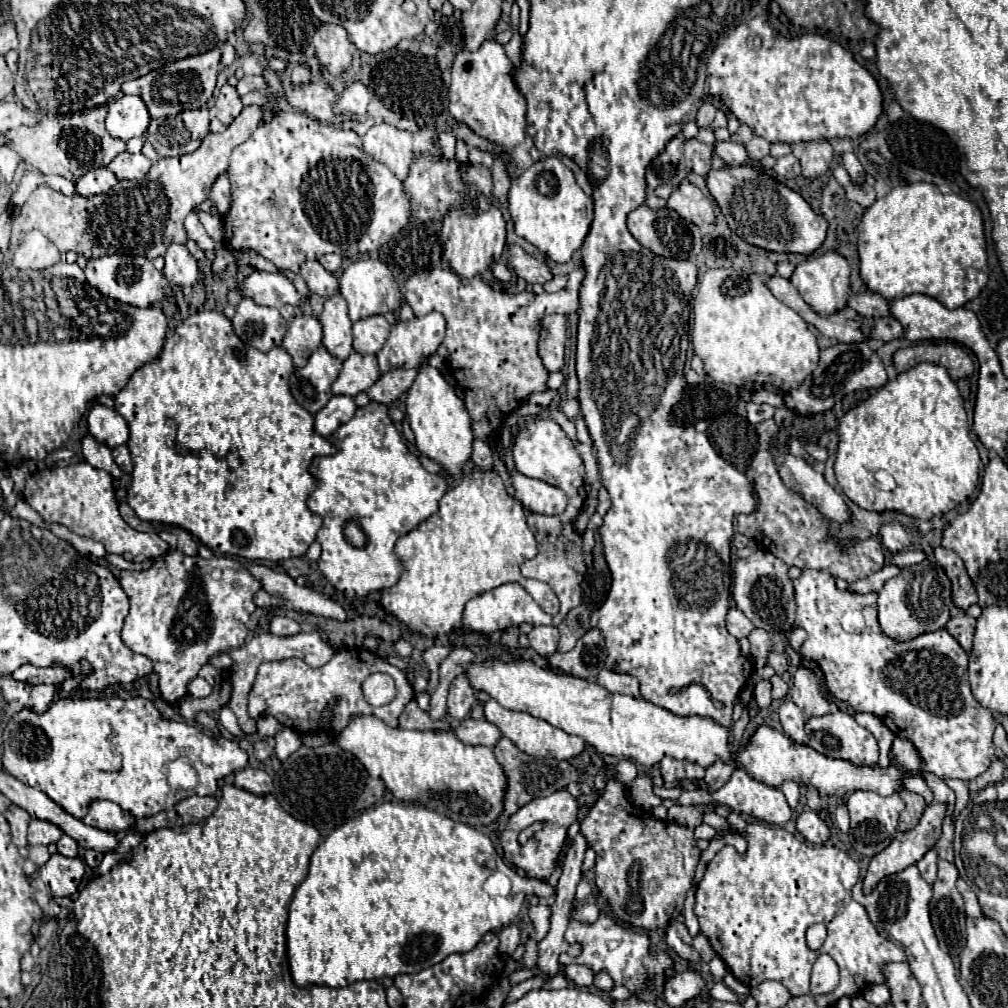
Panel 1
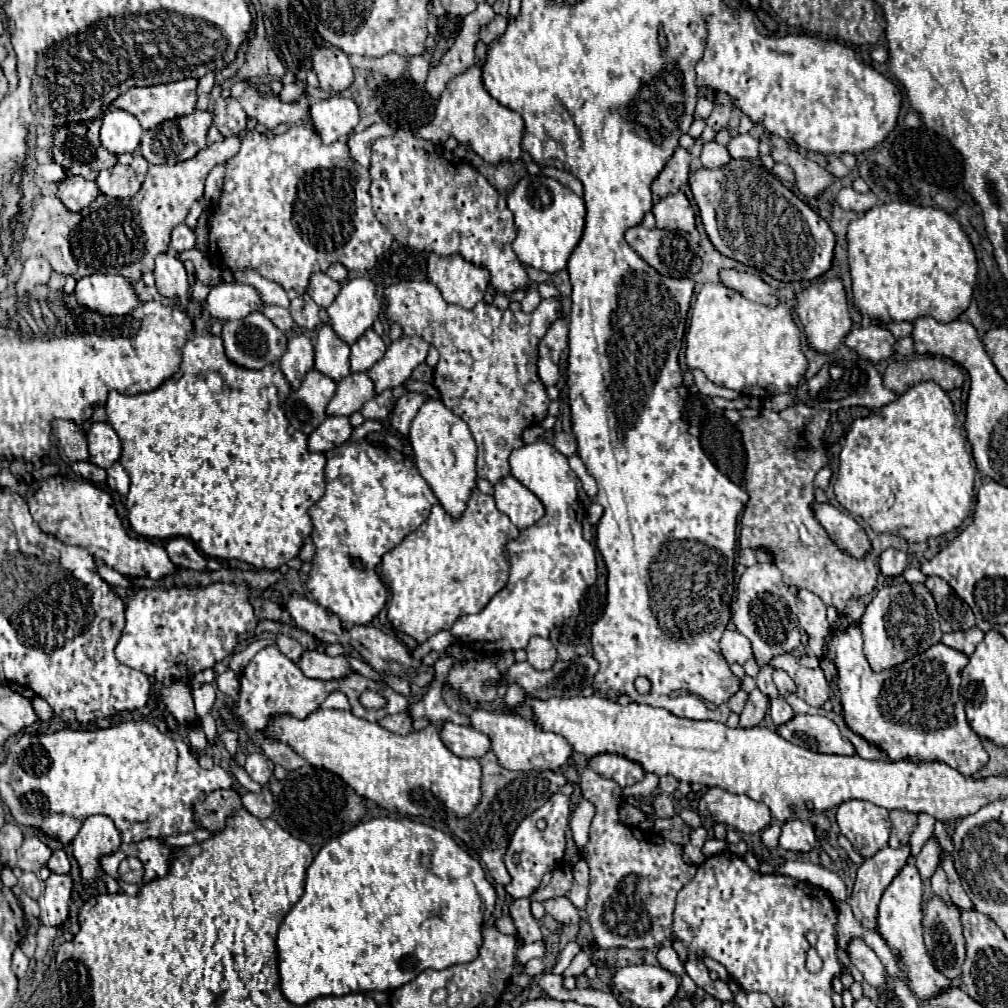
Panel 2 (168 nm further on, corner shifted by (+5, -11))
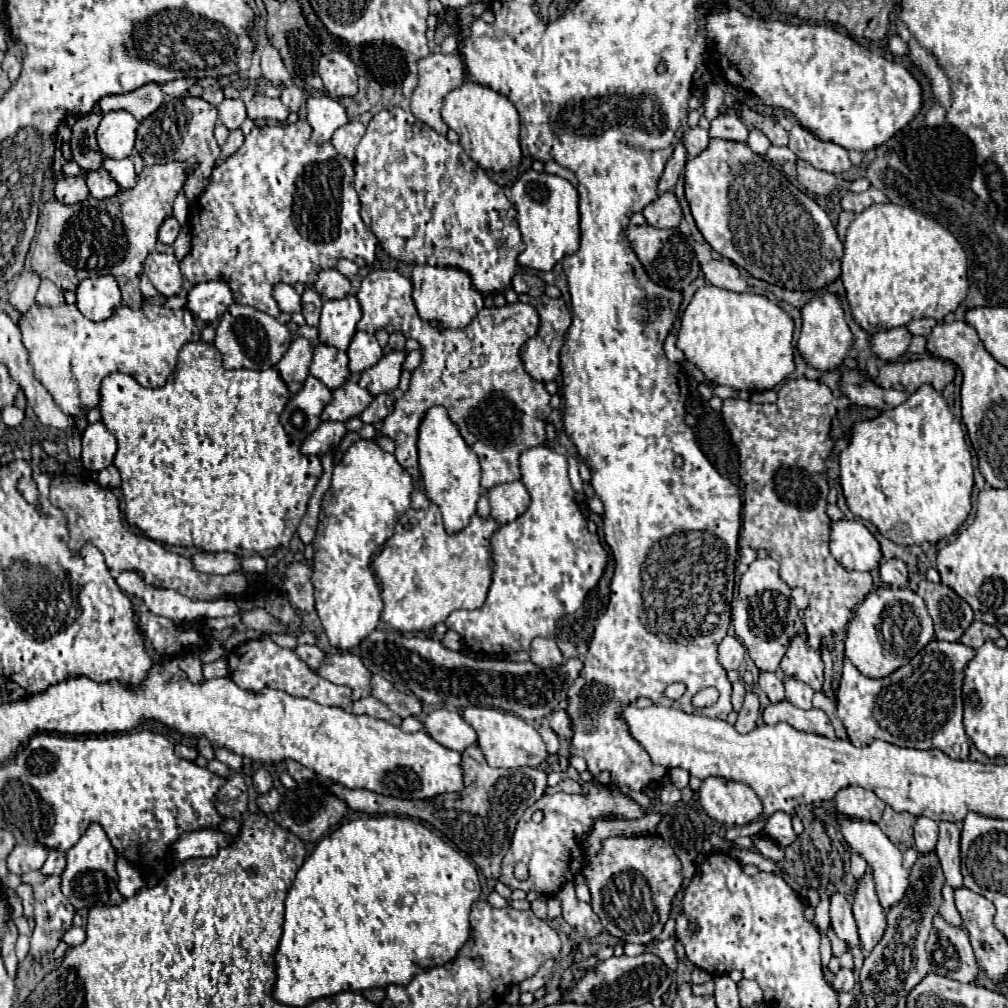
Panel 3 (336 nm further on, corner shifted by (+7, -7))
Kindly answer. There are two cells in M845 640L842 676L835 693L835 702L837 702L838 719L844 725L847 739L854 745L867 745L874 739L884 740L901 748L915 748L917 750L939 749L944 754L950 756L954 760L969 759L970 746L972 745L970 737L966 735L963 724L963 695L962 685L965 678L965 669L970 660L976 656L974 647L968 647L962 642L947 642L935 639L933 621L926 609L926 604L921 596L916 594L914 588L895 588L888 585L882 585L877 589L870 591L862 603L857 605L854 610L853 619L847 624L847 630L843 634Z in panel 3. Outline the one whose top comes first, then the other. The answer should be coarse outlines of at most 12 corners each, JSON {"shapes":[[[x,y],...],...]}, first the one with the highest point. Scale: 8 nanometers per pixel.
{"shapes":[[[882,585],[847,624],[845,659],[882,679],[935,639],[912,586]],[[932,639],[866,678],[844,659],[847,739],[969,759],[962,685],[974,647]]]}

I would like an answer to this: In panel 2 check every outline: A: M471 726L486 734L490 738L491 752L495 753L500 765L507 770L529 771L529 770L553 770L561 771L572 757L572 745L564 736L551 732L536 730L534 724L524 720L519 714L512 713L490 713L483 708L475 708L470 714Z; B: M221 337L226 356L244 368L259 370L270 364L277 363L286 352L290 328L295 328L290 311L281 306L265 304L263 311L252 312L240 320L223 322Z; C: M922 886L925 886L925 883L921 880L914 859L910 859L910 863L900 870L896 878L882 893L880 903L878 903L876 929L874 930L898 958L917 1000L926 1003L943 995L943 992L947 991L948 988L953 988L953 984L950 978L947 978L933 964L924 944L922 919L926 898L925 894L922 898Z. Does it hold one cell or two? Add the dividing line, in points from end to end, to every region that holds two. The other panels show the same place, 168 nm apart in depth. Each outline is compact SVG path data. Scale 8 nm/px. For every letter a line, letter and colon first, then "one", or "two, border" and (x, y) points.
A: one
B: two, border (261, 313), (275, 325), (288, 334)
C: one

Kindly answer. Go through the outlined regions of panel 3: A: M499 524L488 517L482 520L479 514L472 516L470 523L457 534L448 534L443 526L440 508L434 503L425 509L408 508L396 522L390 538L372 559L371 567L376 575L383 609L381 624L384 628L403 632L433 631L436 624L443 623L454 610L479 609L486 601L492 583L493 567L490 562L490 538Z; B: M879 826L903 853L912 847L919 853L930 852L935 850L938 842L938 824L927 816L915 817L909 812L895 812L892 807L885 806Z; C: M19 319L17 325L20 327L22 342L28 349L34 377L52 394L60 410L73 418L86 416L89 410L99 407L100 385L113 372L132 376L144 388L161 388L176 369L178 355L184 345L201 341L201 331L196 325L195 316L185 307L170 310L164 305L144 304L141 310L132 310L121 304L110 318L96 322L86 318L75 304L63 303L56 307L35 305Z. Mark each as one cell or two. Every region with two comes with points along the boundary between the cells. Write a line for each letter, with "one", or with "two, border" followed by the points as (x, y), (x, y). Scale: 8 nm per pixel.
A: one
B: two, border (916, 817), (912, 828), (915, 846)
C: one

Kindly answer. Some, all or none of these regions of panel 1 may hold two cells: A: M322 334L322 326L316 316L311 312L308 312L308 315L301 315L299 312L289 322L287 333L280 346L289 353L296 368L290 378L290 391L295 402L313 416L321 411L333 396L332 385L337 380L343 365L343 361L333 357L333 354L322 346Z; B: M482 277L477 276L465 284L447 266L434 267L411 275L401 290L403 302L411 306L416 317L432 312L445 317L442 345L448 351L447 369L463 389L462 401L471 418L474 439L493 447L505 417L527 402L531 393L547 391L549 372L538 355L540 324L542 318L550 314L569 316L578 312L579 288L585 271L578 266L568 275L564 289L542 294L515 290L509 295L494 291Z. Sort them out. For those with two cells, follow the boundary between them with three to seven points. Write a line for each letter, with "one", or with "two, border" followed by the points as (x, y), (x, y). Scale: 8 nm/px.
A: two, border (321, 346), (308, 357), (303, 365), (296, 368)
B: one

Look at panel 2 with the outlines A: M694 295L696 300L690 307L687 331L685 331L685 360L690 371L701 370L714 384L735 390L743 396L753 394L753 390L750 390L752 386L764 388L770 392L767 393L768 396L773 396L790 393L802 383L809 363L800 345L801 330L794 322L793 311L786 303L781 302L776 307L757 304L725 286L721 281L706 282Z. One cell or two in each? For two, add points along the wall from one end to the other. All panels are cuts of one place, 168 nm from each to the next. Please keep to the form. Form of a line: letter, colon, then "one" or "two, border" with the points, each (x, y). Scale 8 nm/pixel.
A: one

